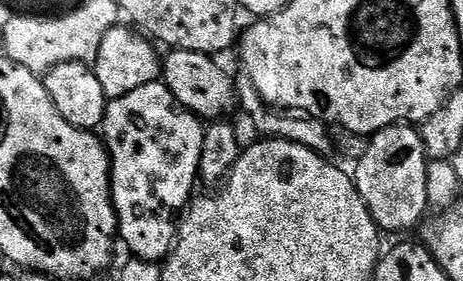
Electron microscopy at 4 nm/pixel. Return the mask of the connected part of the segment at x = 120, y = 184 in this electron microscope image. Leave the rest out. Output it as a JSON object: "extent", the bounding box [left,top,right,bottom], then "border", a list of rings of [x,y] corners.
{"extent":[101,81,204,263],"border":[[[153,81],[120,98],[108,100],[101,137],[111,159],[111,201],[119,221],[118,236],[122,244],[123,241],[127,244],[132,258],[159,263],[170,257],[179,239],[179,222],[193,200],[191,192],[199,181],[204,132],[204,122],[171,94],[166,83]]]}

